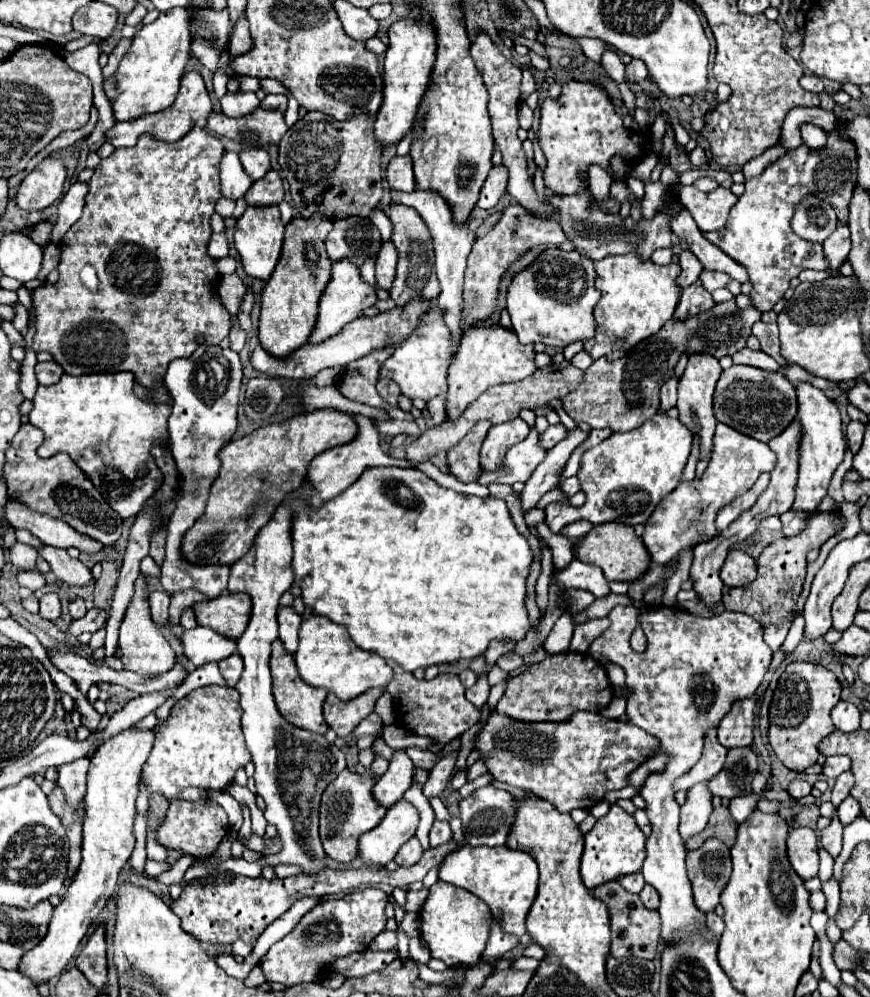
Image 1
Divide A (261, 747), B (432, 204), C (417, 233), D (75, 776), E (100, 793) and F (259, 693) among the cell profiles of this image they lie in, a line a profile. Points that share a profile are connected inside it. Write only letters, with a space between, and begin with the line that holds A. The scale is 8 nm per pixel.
A F
B
C
D
E

